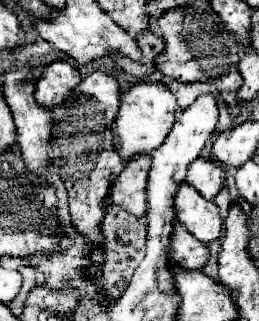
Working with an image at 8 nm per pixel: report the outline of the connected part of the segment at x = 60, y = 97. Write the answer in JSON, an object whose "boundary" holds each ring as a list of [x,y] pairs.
{"boundary":[[[53,61],[45,65],[41,79],[35,87],[35,101],[45,107],[55,107],[63,103],[73,87],[81,81],[79,71],[67,61]]]}

